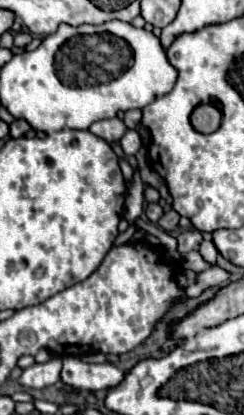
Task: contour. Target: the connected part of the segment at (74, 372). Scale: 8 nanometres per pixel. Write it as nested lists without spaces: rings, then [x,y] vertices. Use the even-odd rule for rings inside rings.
[[[74,355],[62,357],[62,381],[76,389],[106,391],[120,385],[124,371],[112,363],[84,363]]]

